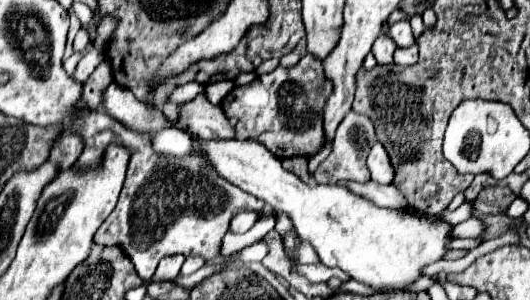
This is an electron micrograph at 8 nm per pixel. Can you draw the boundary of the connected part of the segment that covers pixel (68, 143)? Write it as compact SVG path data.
M65 133L59 139L59 143L51 149L51 157L49 159L57 161L61 169L67 169L77 161L77 157L81 153L83 153L83 137L77 135L77 133L73 133L73 135Z

